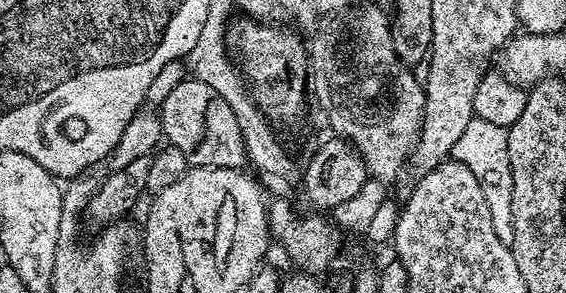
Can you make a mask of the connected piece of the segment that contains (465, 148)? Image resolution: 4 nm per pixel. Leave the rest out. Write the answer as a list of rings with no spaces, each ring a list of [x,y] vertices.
[[[474,116],[473,121],[467,123],[463,135],[459,135],[459,143],[455,143],[451,154],[452,160],[461,161],[479,179],[479,183],[485,192],[487,203],[491,207],[491,223],[495,223],[495,235],[506,243],[513,240],[513,220],[511,219],[511,195],[513,194],[513,176],[511,175],[511,159],[507,151],[507,139],[509,138],[508,128],[504,125],[489,123],[487,119]]]

